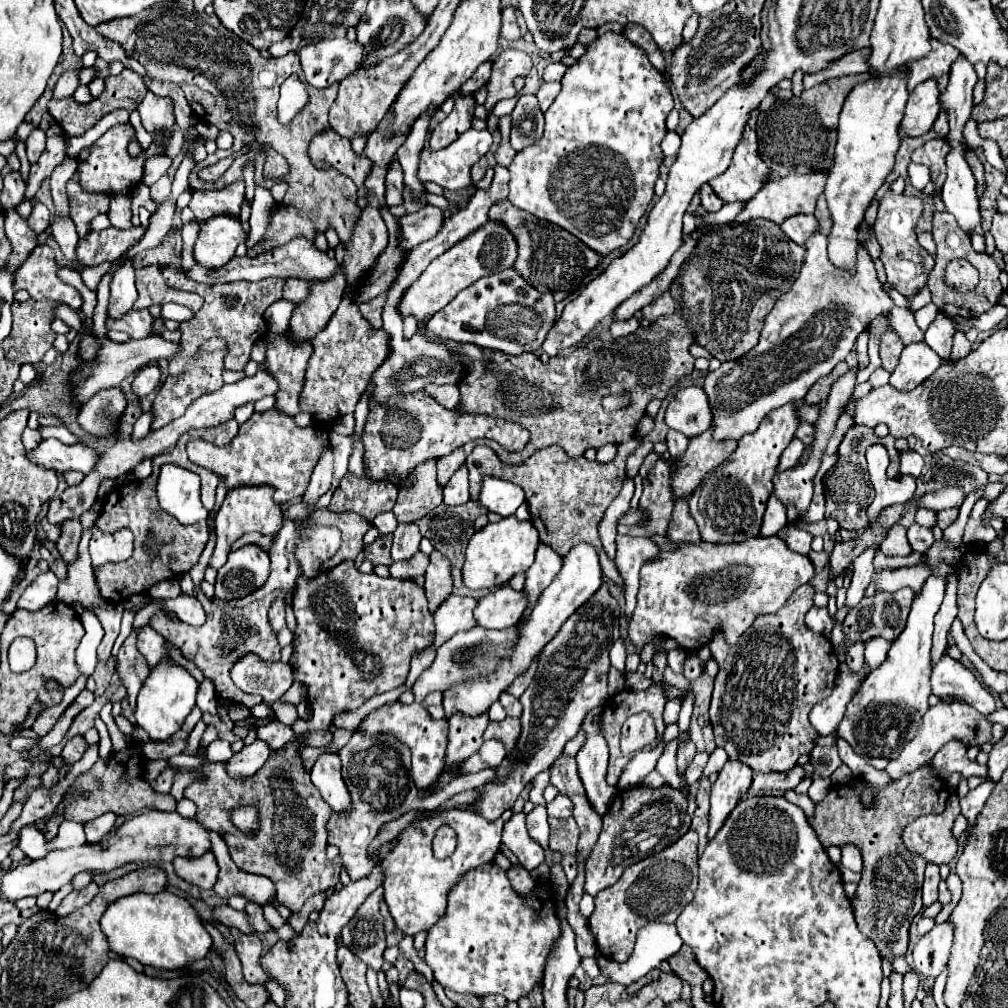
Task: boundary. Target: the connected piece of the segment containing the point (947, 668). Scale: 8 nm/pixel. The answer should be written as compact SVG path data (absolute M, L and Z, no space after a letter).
M942 655L942 659L934 665L932 693L938 697L962 697L982 715L988 715L996 709L992 693L982 687L968 667L948 655Z

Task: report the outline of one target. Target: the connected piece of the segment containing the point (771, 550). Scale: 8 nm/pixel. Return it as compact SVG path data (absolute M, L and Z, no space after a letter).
M778 535L774 537L754 537L742 543L730 545L682 545L678 551L666 551L666 557L644 563L640 569L640 591L636 611L632 615L628 637L642 649L654 635L668 635L678 641L680 649L694 651L704 643L710 643L716 631L724 631L728 643L736 643L742 633L752 625L752 621L762 613L774 613L798 587L806 585L816 575L816 567L808 555L790 551L786 541Z

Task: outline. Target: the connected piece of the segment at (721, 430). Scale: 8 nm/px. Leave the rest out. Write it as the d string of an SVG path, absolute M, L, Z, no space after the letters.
M816 231L806 241L806 259L796 283L766 315L758 345L740 359L726 361L706 375L704 391L714 415L714 439L740 439L756 431L772 409L788 401L802 401L820 377L846 359L858 335L884 311L890 313L890 325L904 345L924 339L924 331L916 325L914 315L896 307L884 293L876 277L874 259L864 245L858 245L854 273L848 273L832 265L828 259L828 235Z

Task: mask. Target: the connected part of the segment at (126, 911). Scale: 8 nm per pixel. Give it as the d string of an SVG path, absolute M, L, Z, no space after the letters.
M170 891L158 895L132 893L112 901L100 919L100 927L114 953L138 959L142 965L158 969L178 969L196 959L204 959L212 945L212 939L202 927L194 907Z

